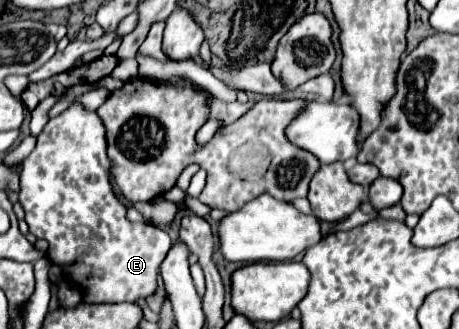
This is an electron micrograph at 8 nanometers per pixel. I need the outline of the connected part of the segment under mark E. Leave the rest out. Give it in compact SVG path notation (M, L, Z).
M73 102L63 114L59 114L57 118L49 120L43 128L43 132L37 136L37 146L33 148L33 152L23 160L21 164L21 192L19 192L19 204L25 210L25 222L29 226L29 232L35 234L37 238L45 238L49 242L49 260L59 264L61 268L69 270L69 278L75 284L81 284L83 290L83 300L85 302L135 302L137 298L147 298L155 292L157 286L157 274L159 274L159 264L163 262L163 258L167 256L169 248L171 248L171 238L167 236L167 232L163 232L157 226L149 226L145 222L135 222L131 224L125 218L127 208L119 202L119 198L113 194L111 182L109 182L109 170L111 170L111 162L107 158L107 140L105 140L105 126L101 122L101 118L97 116L97 112L89 112L83 104Z

